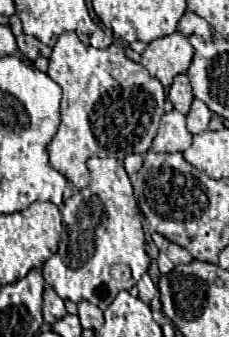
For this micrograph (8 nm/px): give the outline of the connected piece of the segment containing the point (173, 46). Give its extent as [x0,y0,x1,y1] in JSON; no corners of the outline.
[142,33,194,89]

